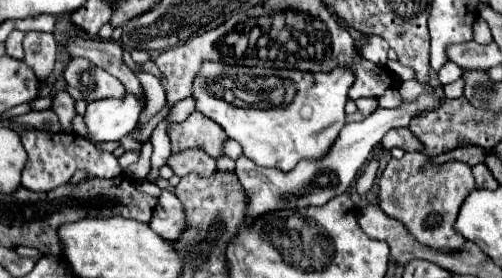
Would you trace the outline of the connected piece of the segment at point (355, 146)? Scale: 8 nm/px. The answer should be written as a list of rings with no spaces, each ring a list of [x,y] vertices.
[[[437,87],[433,95],[421,95],[417,101],[413,101],[411,105],[399,105],[395,109],[383,109],[377,107],[375,113],[371,113],[367,119],[359,121],[359,123],[349,123],[343,127],[343,131],[339,133],[337,141],[333,143],[333,147],[329,149],[329,153],[319,159],[319,161],[301,161],[293,171],[289,173],[281,173],[277,169],[265,169],[255,165],[253,161],[245,159],[243,155],[237,157],[237,167],[235,173],[243,185],[243,189],[249,195],[249,203],[247,203],[247,217],[255,219],[271,209],[293,209],[297,207],[309,207],[309,205],[325,205],[331,197],[337,197],[341,193],[345,193],[351,185],[351,181],[355,179],[357,171],[361,169],[361,165],[367,161],[369,153],[373,151],[373,147],[377,143],[381,143],[381,139],[385,137],[385,133],[393,127],[405,127],[409,125],[411,117],[425,111],[425,109],[435,109],[439,107],[441,101],[441,93],[443,89]]]

